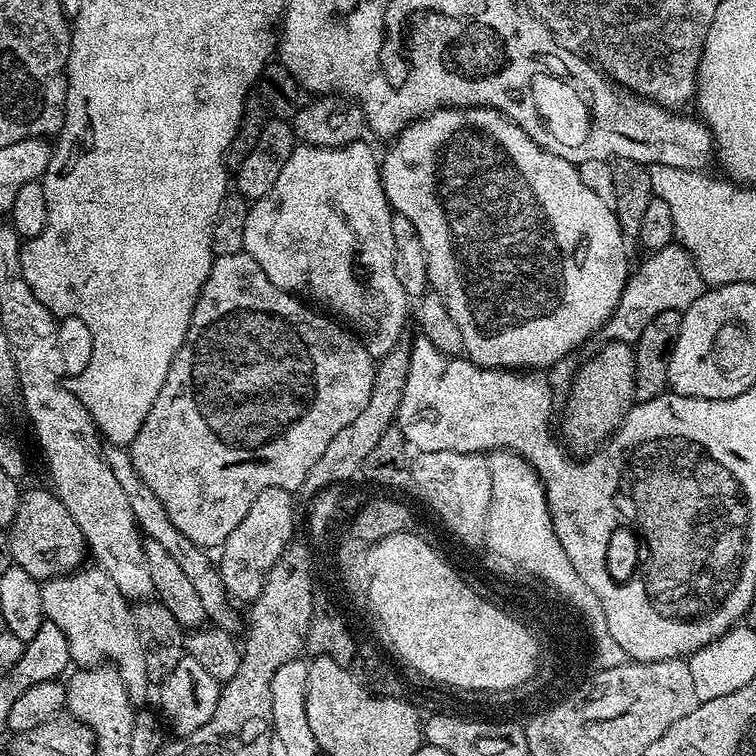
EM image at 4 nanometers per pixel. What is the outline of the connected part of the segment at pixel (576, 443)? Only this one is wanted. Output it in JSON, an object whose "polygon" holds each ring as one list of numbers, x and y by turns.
{"polygon":[[604,342,601,348,581,366,572,380,572,389,568,392,568,405,564,408,564,436,568,439,567,447,576,454,591,454,601,444,611,440,612,435,620,429,620,424,636,400,634,394,634,358,633,345,617,342]]}

